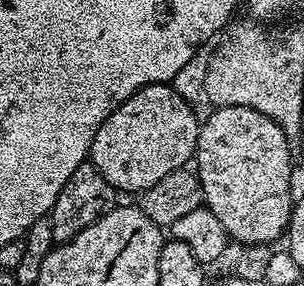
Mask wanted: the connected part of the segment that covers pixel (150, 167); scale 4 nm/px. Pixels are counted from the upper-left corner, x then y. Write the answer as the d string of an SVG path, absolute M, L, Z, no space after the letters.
M154 83L143 87L133 93L133 97L126 99L116 111L109 113L101 129L97 129L97 137L93 137L91 142L89 161L99 170L101 177L105 177L105 181L115 187L116 192L147 191L157 185L161 177L169 177L169 173L184 170L194 160L201 119L200 116L195 116L195 111L187 104L186 97L173 88L171 83Z

